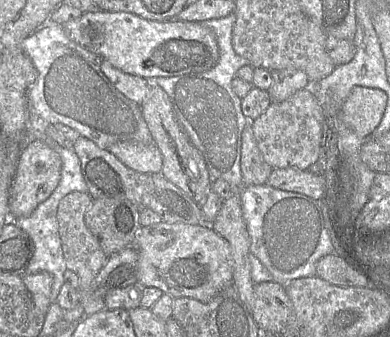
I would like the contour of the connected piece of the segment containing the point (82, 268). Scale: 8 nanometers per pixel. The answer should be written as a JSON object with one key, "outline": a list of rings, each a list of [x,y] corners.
{"outline":[[[70,192],[61,199],[57,210],[64,259],[67,268],[75,272],[79,277],[78,292],[80,294],[80,303],[84,307],[84,316],[89,316],[106,309],[104,298],[91,291],[92,282],[109,258],[85,223],[85,213],[92,201],[93,198],[88,192]]]}

